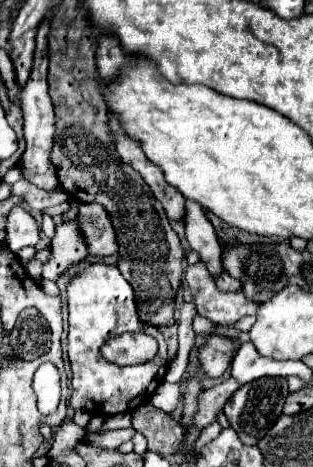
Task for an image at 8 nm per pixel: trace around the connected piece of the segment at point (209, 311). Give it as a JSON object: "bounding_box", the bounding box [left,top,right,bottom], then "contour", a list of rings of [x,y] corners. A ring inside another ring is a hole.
{"bounding_box":[185,262,259,324],"contour":[[[197,262],[189,266],[185,280],[195,298],[197,314],[213,324],[233,324],[243,316],[253,316],[259,308],[259,304],[247,300],[243,292],[221,292],[209,272],[205,272],[205,264]]]}

